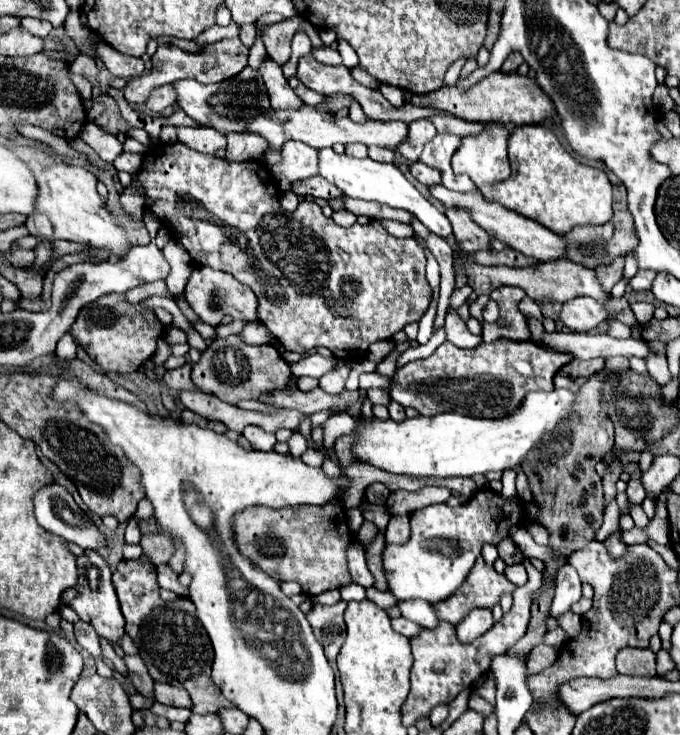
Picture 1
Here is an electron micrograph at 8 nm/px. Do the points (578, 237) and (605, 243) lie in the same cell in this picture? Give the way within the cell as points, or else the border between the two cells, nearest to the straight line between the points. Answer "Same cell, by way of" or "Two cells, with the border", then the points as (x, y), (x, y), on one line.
Same cell, by way of (592, 237)

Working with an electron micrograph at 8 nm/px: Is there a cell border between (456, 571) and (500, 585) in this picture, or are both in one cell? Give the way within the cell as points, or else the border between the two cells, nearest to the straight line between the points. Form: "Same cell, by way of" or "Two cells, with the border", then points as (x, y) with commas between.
Two cells, with the border (435, 605), (454, 596), (455, 592), (462, 588), (462, 585), (467, 581), (471, 568), (474, 568), (475, 562), (482, 557)

